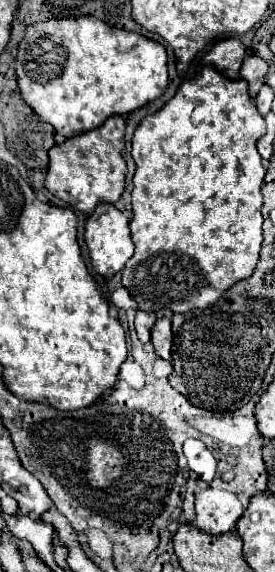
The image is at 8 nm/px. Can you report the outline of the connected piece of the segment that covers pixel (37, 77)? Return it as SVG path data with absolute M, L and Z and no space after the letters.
M94 16L52 18L42 24L28 26L16 54L16 76L22 98L38 118L52 124L64 138L72 138L94 130L110 116L130 114L162 96L168 86L166 48L142 34L112 28Z

